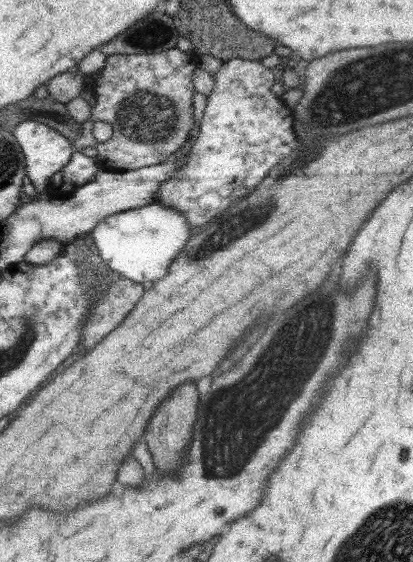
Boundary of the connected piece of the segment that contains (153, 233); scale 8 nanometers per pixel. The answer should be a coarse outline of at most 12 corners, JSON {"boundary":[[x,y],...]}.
{"boundary":[[153,203],[109,215],[89,239],[142,284],[169,271],[192,230]]}

